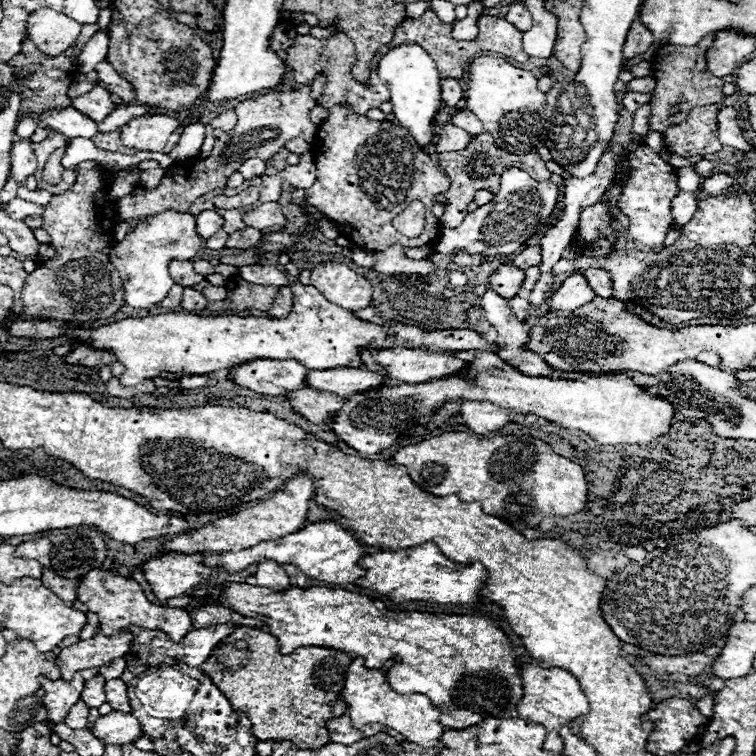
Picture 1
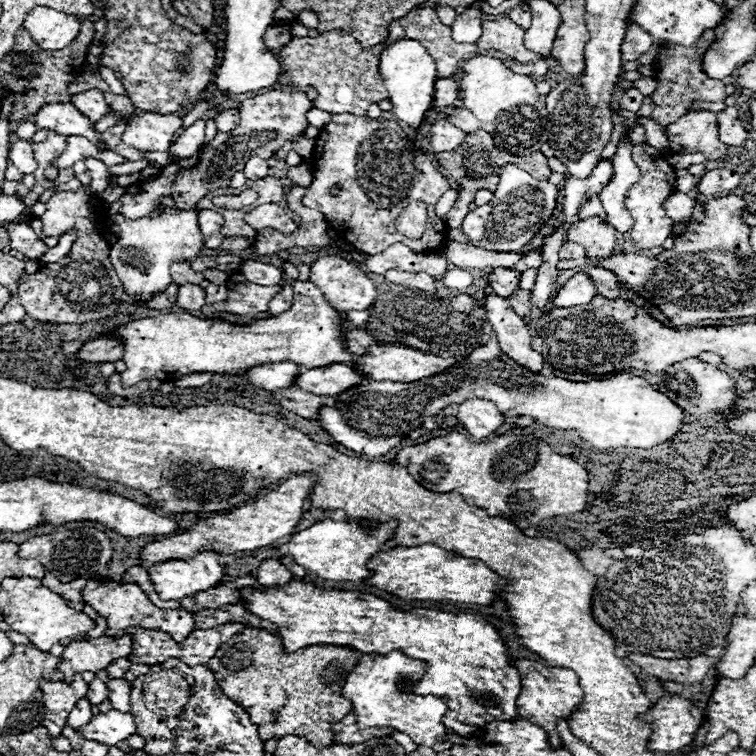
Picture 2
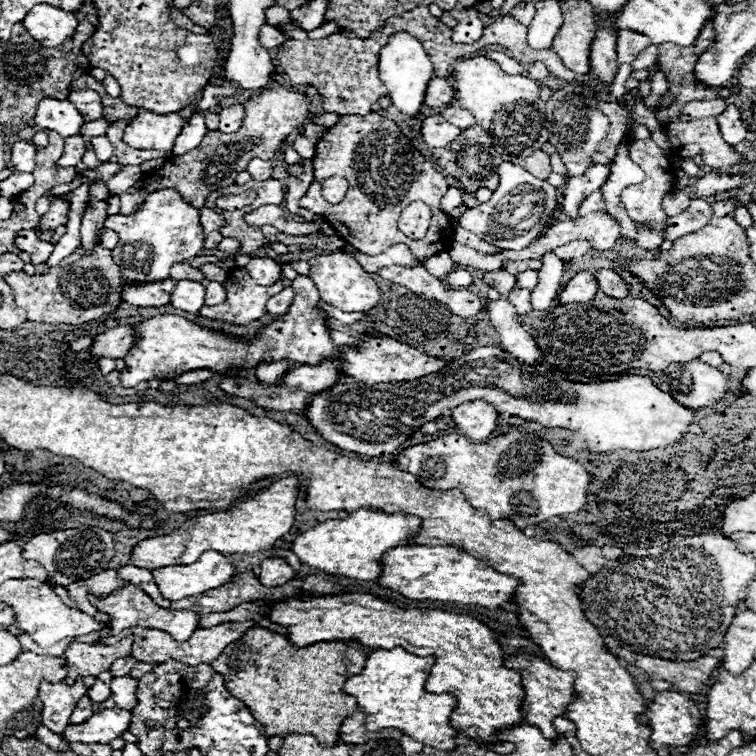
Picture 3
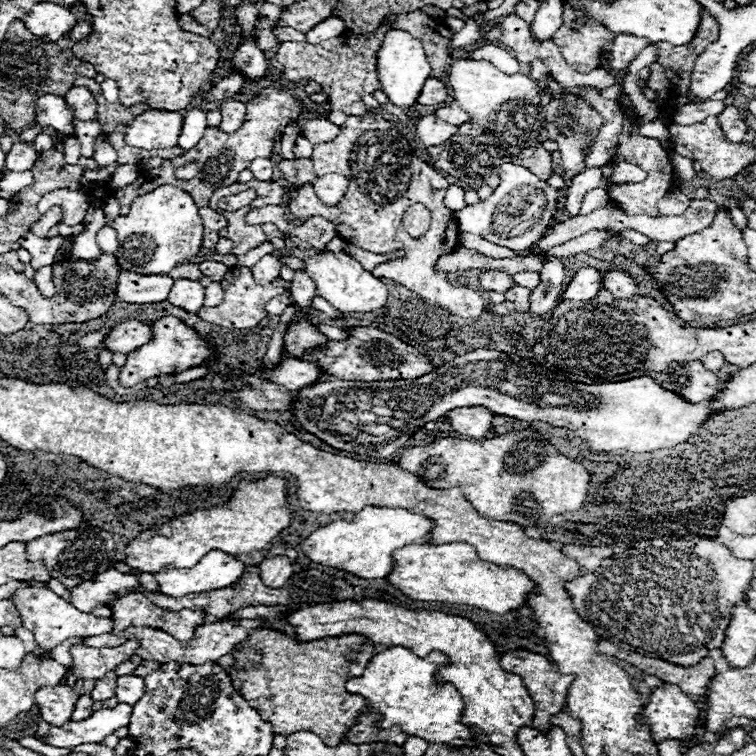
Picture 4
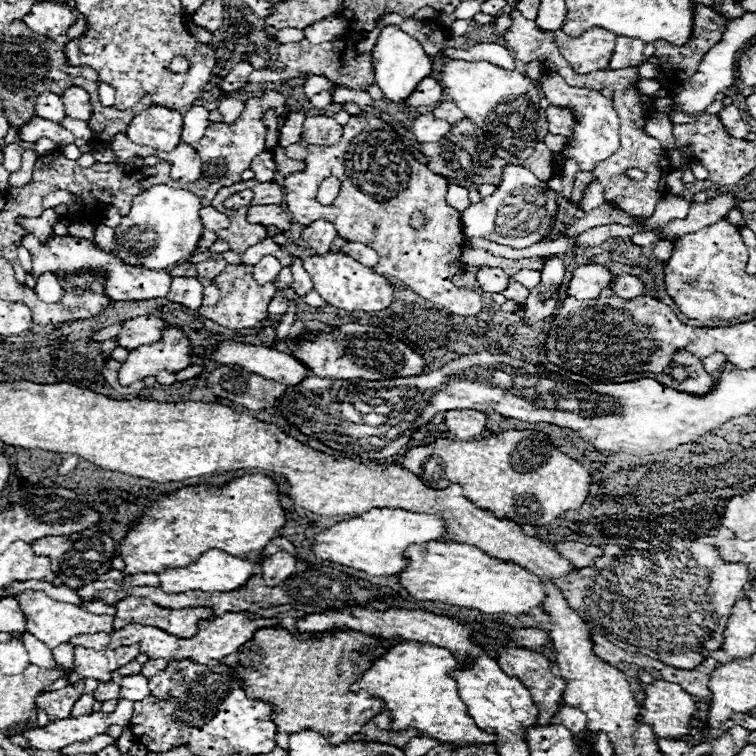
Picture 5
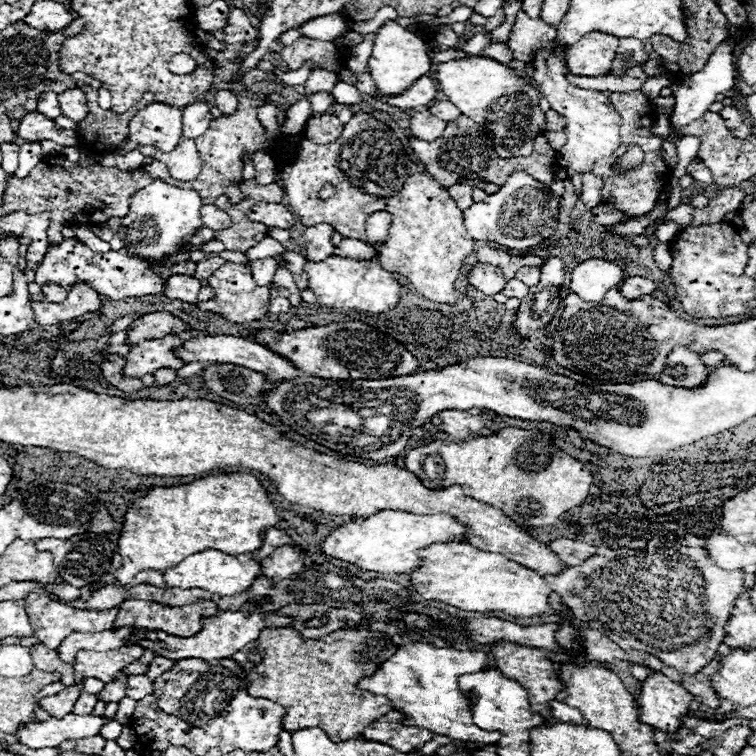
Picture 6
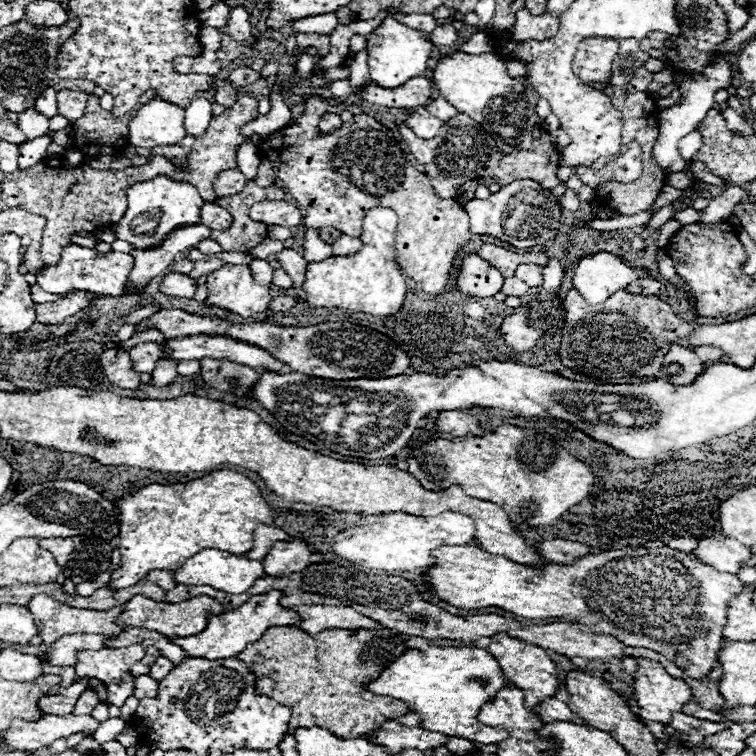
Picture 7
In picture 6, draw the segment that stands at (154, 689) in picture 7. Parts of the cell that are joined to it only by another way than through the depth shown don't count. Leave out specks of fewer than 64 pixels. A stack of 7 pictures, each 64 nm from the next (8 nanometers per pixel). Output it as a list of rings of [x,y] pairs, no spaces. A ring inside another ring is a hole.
[[[144,674],[128,676],[128,682],[126,682],[126,696],[128,698],[140,700],[148,694],[152,694],[152,680],[148,676],[144,676]]]

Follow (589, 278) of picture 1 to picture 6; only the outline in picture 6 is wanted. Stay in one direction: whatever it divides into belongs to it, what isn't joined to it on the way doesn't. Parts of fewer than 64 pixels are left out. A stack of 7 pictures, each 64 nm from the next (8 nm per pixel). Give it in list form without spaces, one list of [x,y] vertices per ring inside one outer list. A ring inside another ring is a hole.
[[[628,276],[622,280],[622,284],[618,286],[618,292],[624,296],[624,298],[640,298],[644,294],[652,294],[656,290],[656,284],[648,278],[642,278],[642,276]]]

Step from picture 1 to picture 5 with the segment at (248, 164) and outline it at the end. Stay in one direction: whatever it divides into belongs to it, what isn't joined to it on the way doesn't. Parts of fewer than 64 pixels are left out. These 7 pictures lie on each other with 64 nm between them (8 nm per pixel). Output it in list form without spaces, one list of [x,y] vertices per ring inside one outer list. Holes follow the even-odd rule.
[[[264,152],[260,156],[256,156],[252,160],[252,172],[254,172],[254,178],[258,182],[272,182],[274,180],[274,174],[276,174],[276,162],[274,162],[274,156],[272,152]]]

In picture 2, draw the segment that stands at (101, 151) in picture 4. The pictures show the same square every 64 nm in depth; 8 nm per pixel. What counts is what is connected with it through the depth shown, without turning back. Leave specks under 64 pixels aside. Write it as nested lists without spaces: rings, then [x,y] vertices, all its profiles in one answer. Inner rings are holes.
[[[70,102],[68,104],[48,104],[42,106],[36,114],[36,126],[44,130],[54,130],[64,136],[86,136],[98,146],[98,134],[94,124],[80,114]]]

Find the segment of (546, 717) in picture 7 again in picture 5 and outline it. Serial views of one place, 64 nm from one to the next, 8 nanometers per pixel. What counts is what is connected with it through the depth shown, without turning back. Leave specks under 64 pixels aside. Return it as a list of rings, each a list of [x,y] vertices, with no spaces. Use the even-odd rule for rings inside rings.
[[[560,706],[558,714],[552,718],[556,724],[566,726],[574,738],[582,738],[586,732],[586,718],[580,710],[572,710],[568,706]]]

